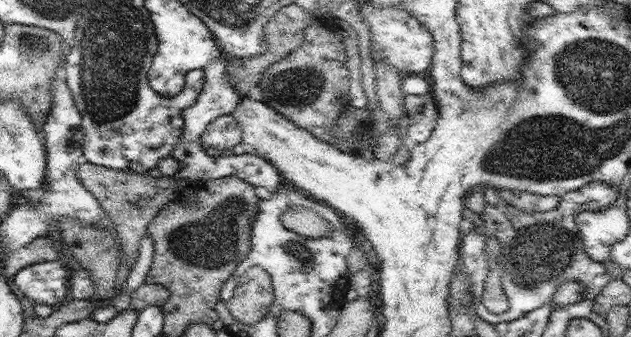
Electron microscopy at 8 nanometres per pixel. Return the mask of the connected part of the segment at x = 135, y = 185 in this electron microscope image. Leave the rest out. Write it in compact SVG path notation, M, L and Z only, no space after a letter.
M85 162L76 170L81 184L100 202L101 208L109 216L109 221L115 225L122 246L122 259L114 290L119 292L124 288L125 281L132 266L139 256L139 241L146 235L147 226L157 216L165 204L180 198L180 191L175 177L151 177L131 171L120 171Z

